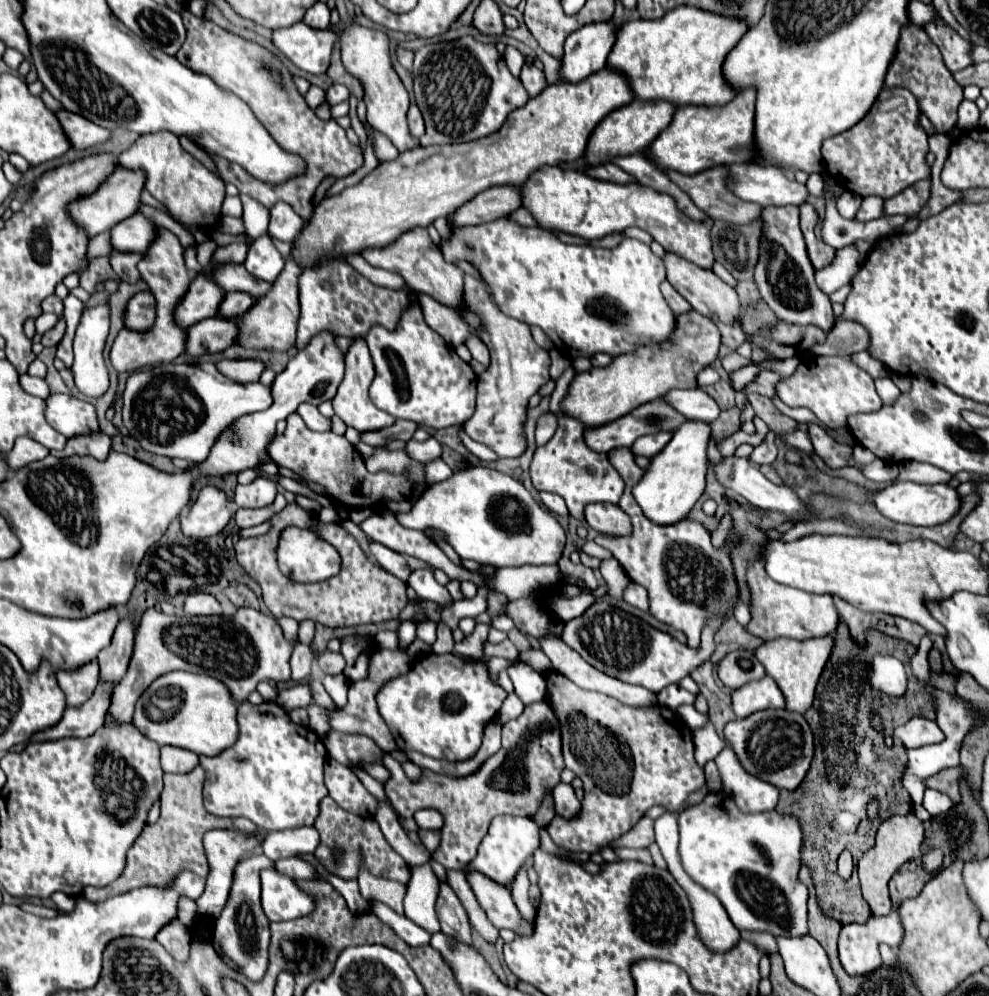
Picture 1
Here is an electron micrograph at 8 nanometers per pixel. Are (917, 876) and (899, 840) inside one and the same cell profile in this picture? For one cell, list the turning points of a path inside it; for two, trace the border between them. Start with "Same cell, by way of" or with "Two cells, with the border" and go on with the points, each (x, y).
Two cells, with the border (891, 904), (889, 882), (894, 873), (902, 865), (912, 862), (914, 859), (921, 859), (923, 866)

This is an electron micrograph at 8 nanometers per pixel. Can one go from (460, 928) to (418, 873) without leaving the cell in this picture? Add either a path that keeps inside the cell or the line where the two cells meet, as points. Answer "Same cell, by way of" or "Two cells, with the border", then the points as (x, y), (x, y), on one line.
Two cells, with the border (439, 881), (439, 891), (437, 901), (435, 904), (435, 912), (437, 913), (441, 925), (441, 930)

